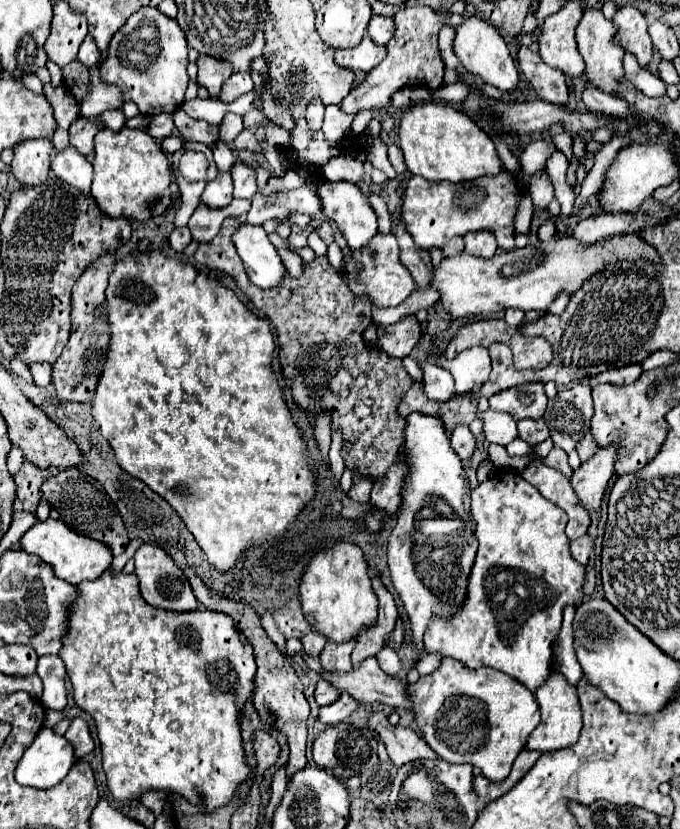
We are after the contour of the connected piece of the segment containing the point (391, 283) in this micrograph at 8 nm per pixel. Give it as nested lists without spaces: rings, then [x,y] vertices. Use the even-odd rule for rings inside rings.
[[[378,232],[374,236],[374,240],[370,240],[366,246],[352,250],[352,248],[344,248],[344,284],[350,288],[352,296],[358,300],[362,296],[366,296],[370,300],[372,306],[378,308],[388,308],[388,306],[398,306],[400,302],[404,302],[412,290],[416,288],[410,272],[406,272],[406,268],[402,268],[400,260],[398,260],[398,244],[394,234],[382,234]],[[356,260],[356,266],[354,266]]]

